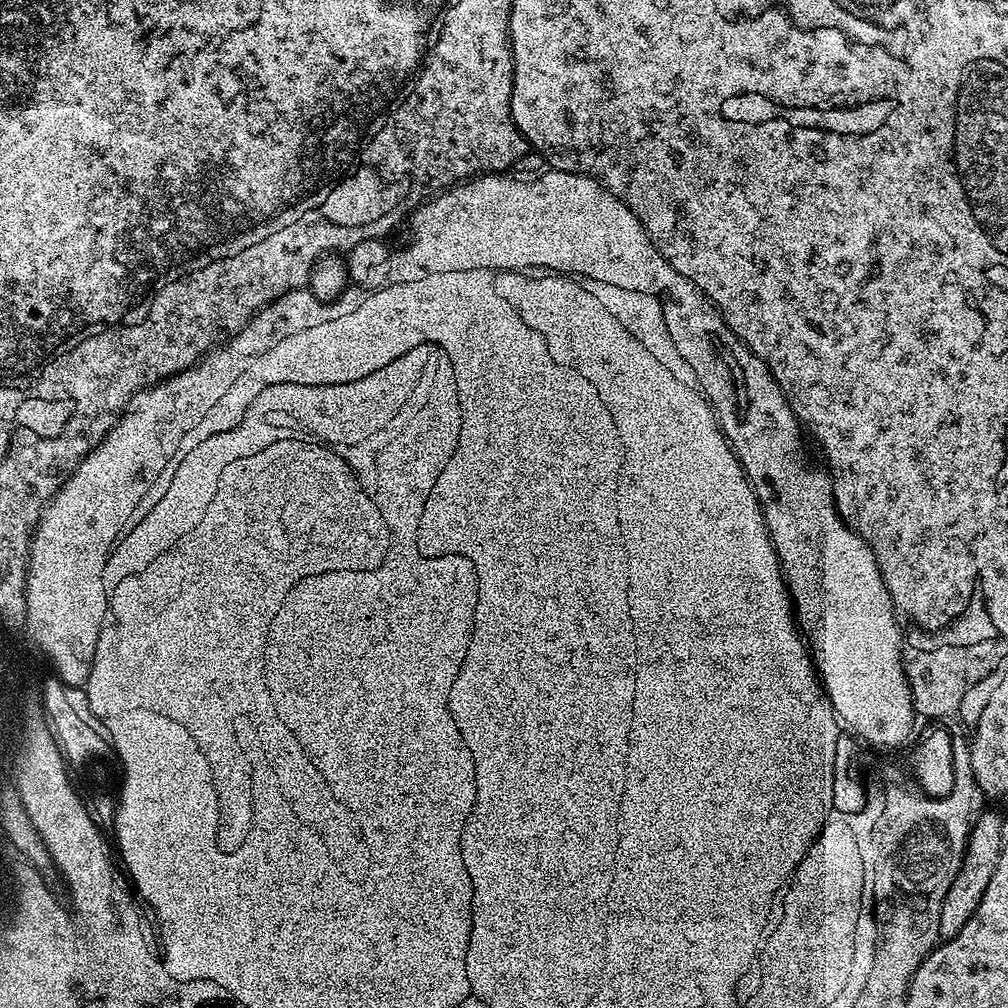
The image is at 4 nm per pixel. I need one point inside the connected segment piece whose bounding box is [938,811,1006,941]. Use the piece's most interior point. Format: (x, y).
(986, 836)

